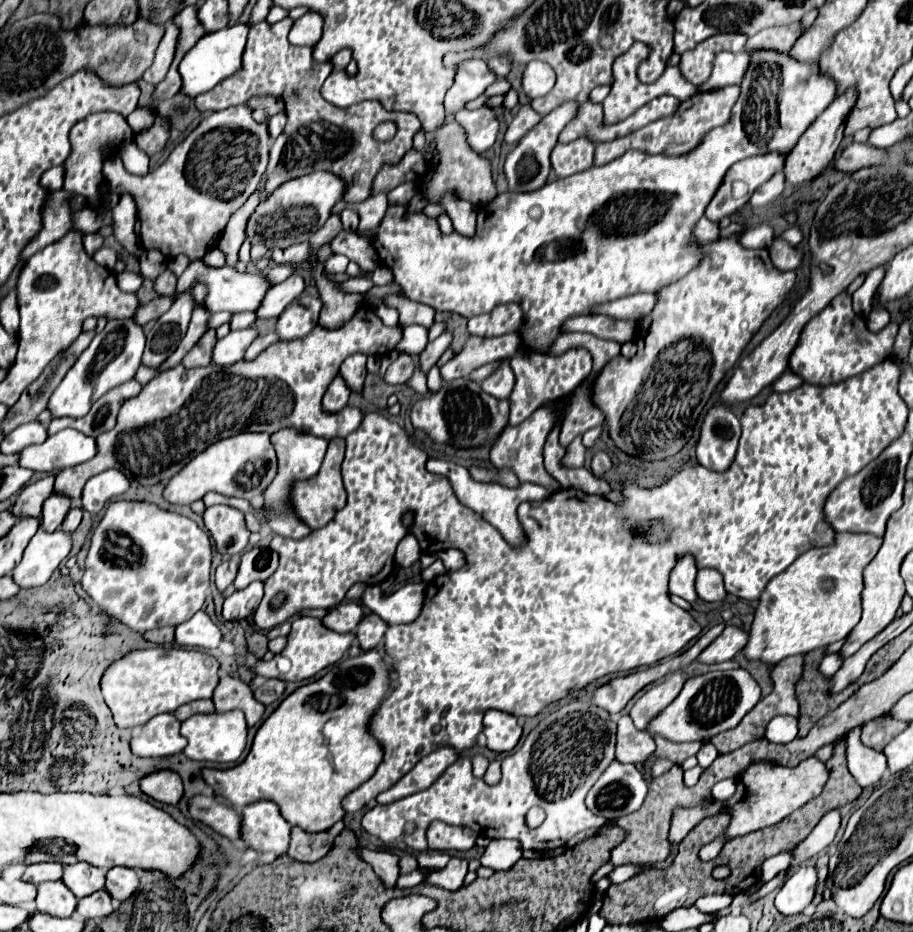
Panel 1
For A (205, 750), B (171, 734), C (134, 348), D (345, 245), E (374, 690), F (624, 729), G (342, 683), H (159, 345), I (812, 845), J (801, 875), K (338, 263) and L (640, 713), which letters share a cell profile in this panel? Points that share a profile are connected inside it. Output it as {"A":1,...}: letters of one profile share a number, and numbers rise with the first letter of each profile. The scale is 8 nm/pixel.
{"A":1,"B":2,"C":3,"D":4,"E":5,"F":6,"G":5,"H":7,"I":8,"J":9,"K":10,"L":11}

